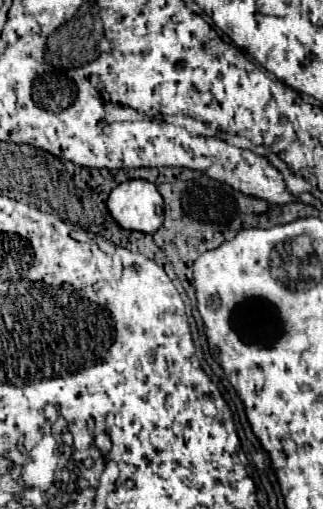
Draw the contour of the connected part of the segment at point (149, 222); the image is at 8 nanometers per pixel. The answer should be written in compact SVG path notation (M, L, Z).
M127 180L113 188L107 210L125 230L153 234L163 224L163 198L147 180Z

